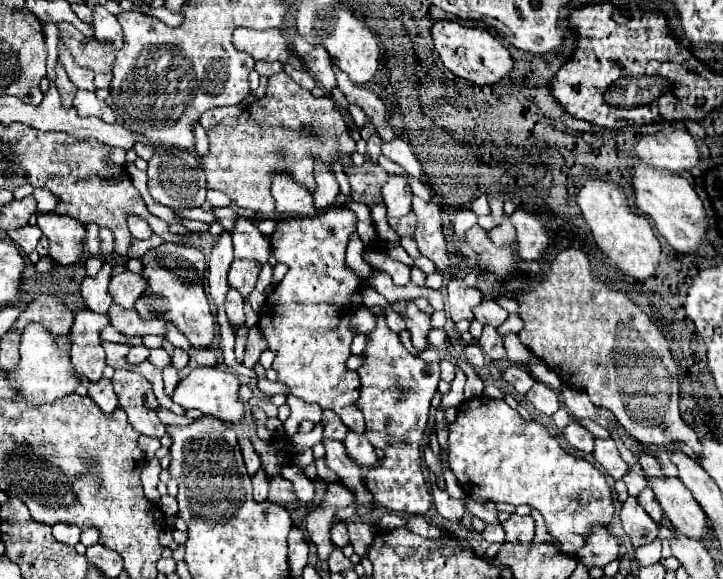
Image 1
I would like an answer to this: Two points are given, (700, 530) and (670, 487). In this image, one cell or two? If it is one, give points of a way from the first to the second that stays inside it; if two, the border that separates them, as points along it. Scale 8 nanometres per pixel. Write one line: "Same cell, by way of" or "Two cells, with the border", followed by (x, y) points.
Same cell, by way of (684, 510)

